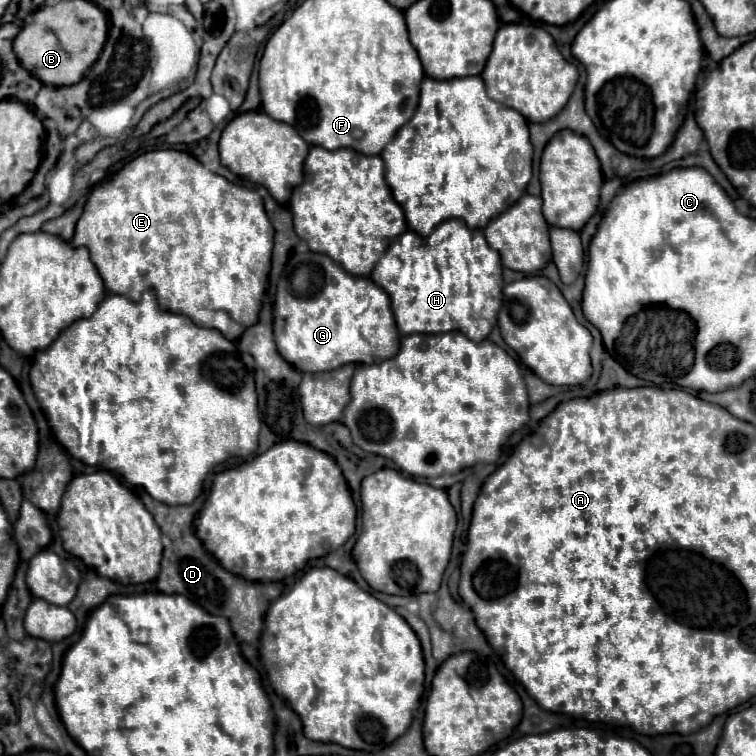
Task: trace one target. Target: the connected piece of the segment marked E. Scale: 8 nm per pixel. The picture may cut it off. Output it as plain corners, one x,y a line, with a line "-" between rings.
152,150
152,152
144,152
140,156
136,156
134,160
126,162
114,176
104,178
100,182
94,184
86,204
84,204
84,212
76,224
76,232
72,238
72,246
74,248
88,248
92,262
96,264
102,280
104,280
104,288
106,292
114,292
114,294
122,294
122,296
130,296
136,294
136,290
144,292
144,290
156,290
158,296
158,304
164,310
170,312
178,312
184,314
188,318
192,318
192,322
196,322
198,326
204,328
214,328
218,332
224,334
224,338
228,340
238,340
240,334
252,326
258,320
258,312
262,306
262,300
266,292
268,272
271,269
272,256
272,238
274,238
274,228
270,218
266,216
262,198
256,190
238,186
228,182
224,176
218,176
210,170
206,170
194,156
186,154
186,152
178,152
178,150

